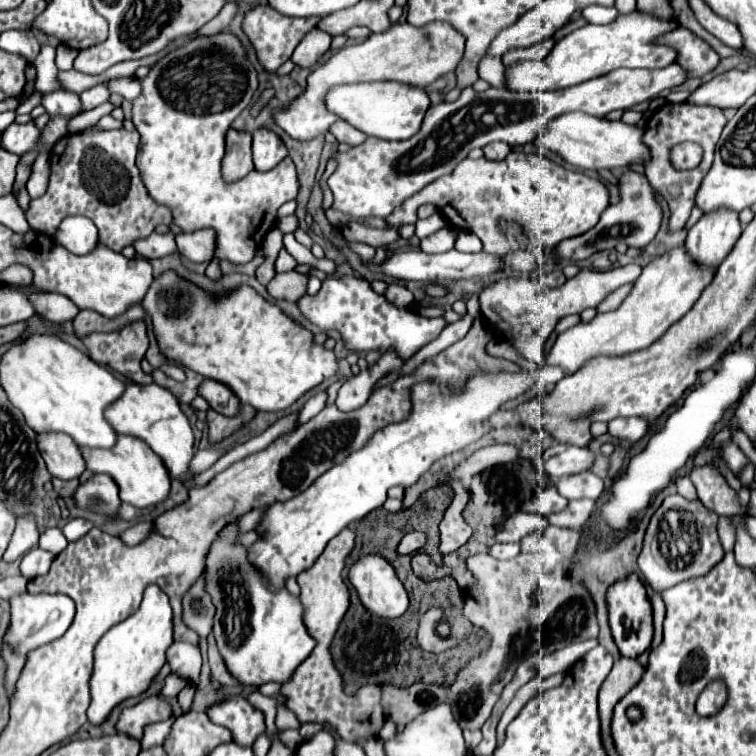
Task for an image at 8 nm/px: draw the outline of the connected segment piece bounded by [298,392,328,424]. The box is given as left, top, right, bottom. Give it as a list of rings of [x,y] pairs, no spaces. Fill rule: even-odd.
[[[326,392],[314,394],[314,396],[304,404],[304,408],[302,408],[302,412],[300,412],[300,418],[298,418],[298,424],[304,424],[304,422],[308,422],[312,416],[316,416],[316,414],[326,406],[326,398],[328,398]]]

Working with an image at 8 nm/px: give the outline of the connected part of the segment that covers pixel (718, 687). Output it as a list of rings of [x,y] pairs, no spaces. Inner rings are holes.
[[[712,680],[698,696],[696,712],[700,716],[714,716],[716,712],[722,710],[726,700],[728,700],[728,690],[726,690],[724,680]]]

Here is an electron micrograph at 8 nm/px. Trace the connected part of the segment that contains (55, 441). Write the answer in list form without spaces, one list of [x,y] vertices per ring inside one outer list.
[[[60,432],[38,434],[38,450],[42,452],[48,472],[60,480],[78,478],[86,468],[74,440],[70,440],[70,436],[62,436]]]

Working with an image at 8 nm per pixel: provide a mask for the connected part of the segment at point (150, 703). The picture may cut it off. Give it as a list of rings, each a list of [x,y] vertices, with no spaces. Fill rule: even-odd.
[[[150,696],[150,698],[142,700],[140,704],[122,710],[116,730],[122,734],[128,734],[130,738],[142,740],[144,728],[148,724],[164,722],[168,718],[172,718],[172,706],[160,696]]]

